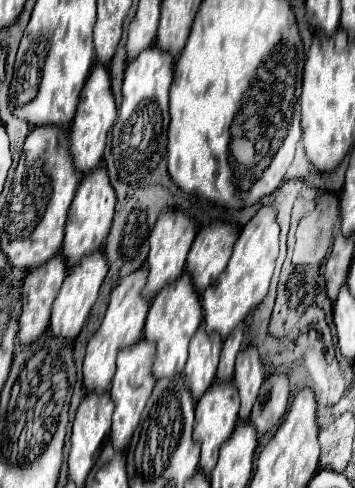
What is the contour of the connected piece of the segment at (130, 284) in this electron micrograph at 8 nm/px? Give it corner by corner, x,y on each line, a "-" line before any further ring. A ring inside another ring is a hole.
142,266
140,270
124,276
118,286
112,290
110,294
110,302
104,314
104,320
98,328
98,332
92,336
92,340
86,346
86,358
84,358
84,386
88,390
100,390
104,392
110,386
110,380
114,376
116,370
116,354
118,350
132,346
134,342
138,342
142,338
142,328
144,328
144,320
150,308
150,302
144,300
142,296
142,288
146,286
146,276
148,276
148,268

